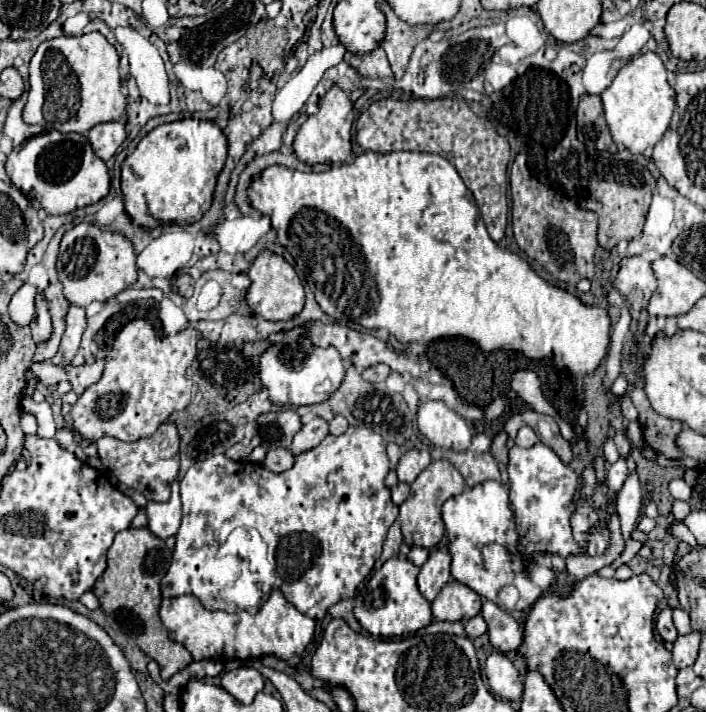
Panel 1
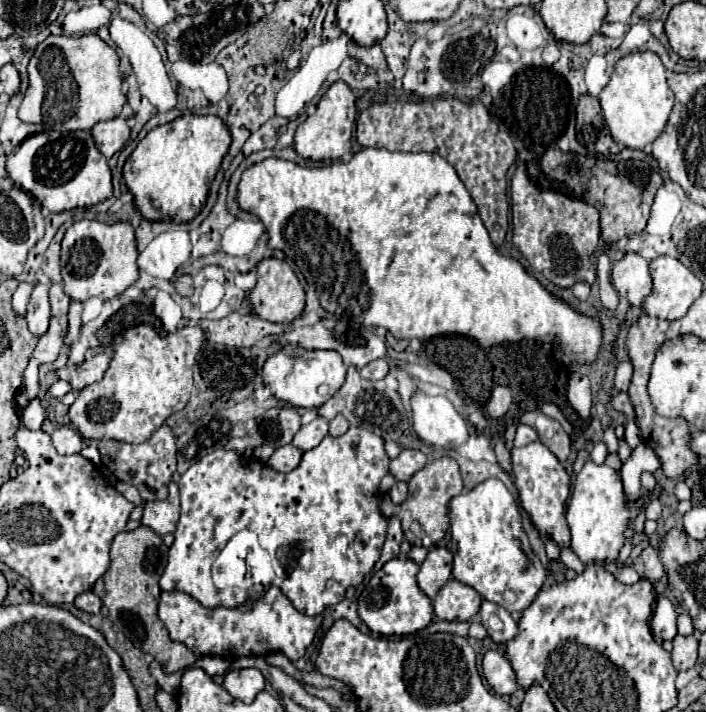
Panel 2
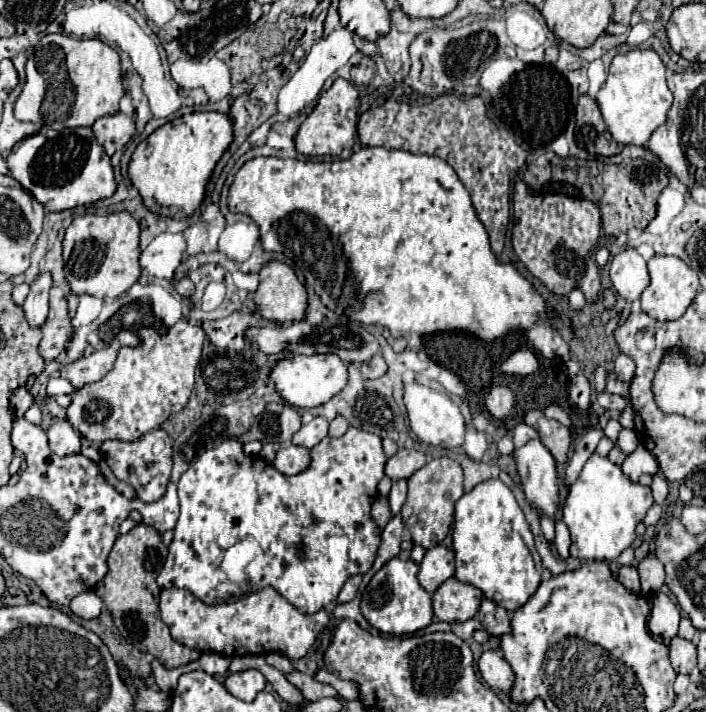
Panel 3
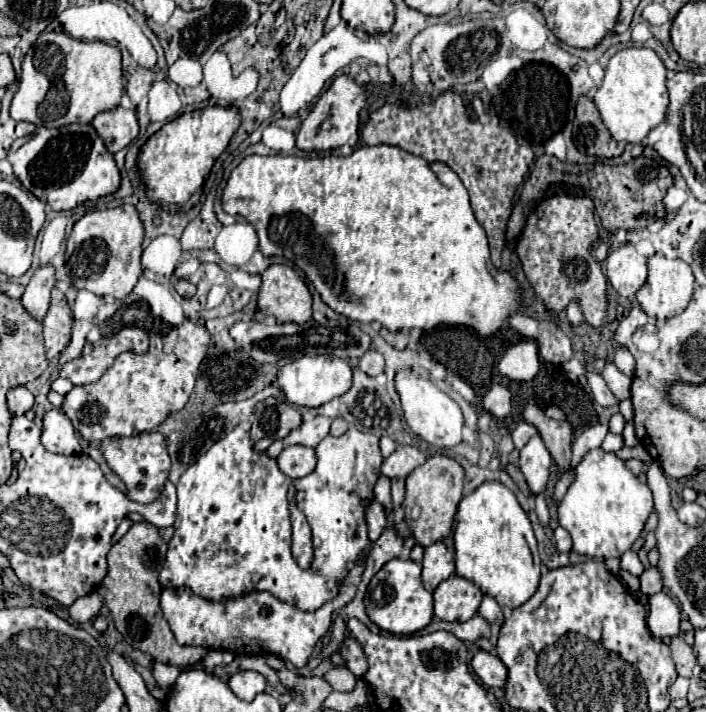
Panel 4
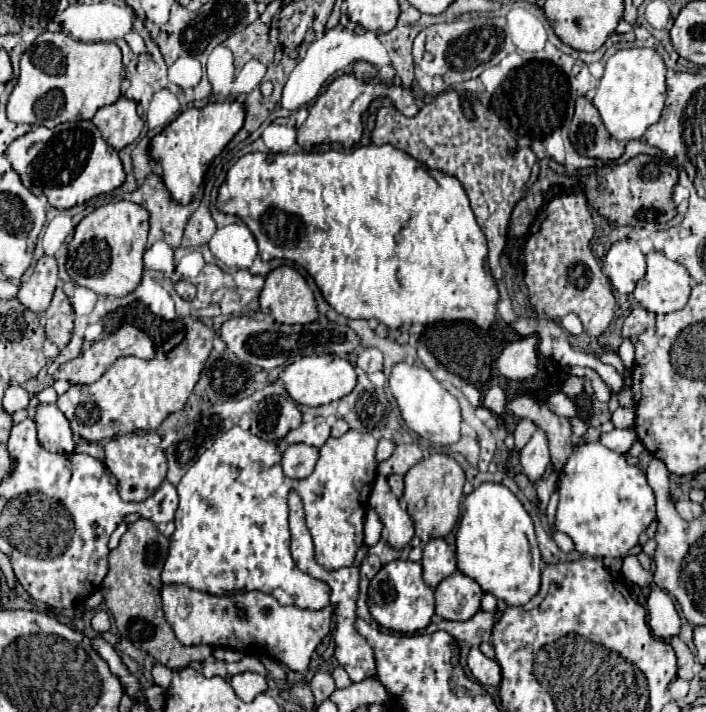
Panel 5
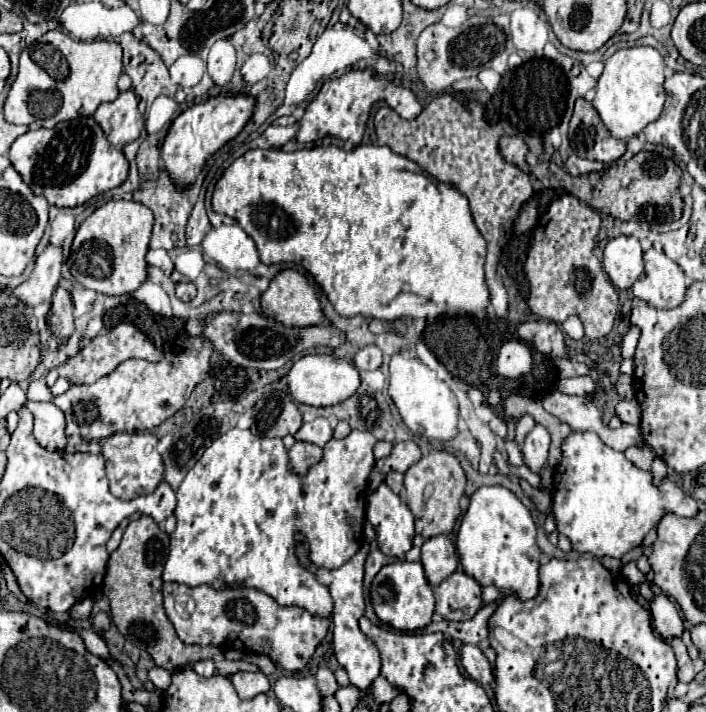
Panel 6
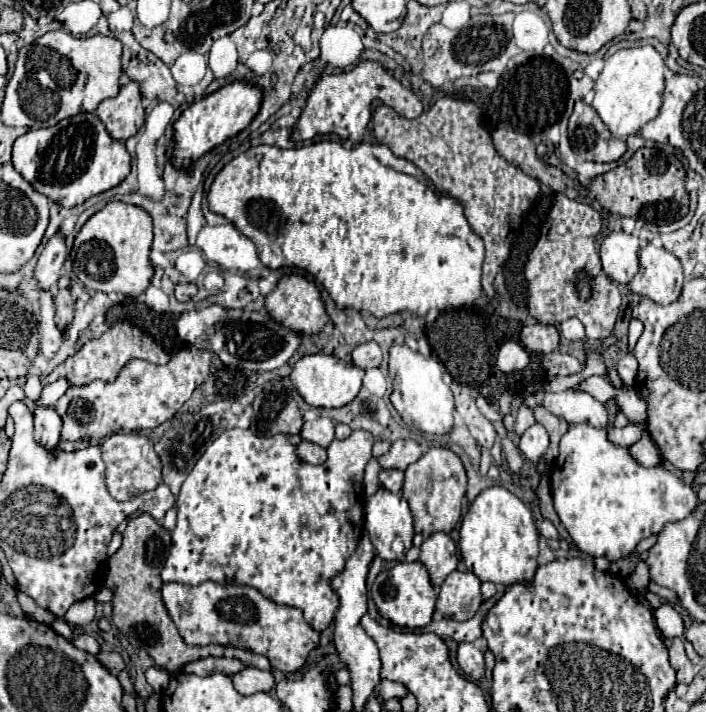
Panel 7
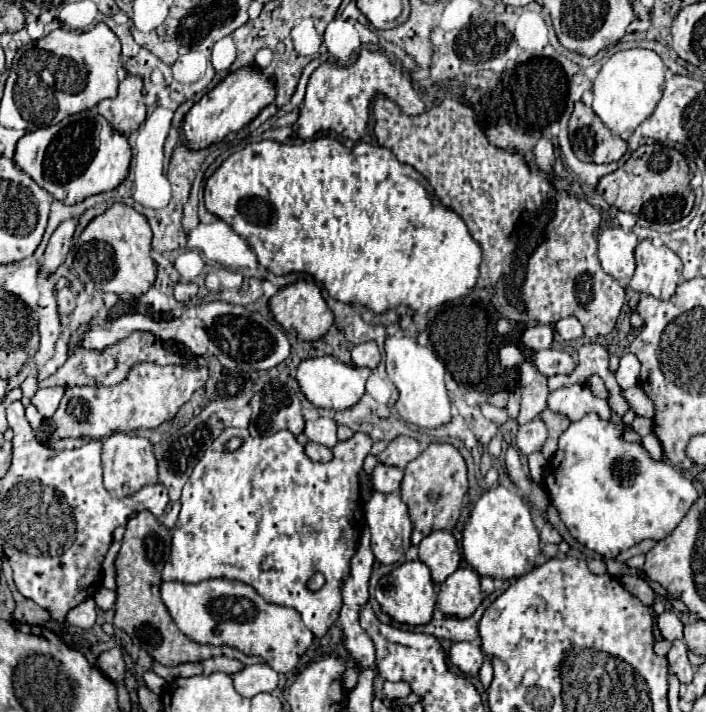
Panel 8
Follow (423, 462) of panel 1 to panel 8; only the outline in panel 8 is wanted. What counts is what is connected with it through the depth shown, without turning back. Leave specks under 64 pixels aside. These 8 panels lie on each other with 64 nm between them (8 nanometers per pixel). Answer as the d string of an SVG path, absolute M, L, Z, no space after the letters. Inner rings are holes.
M396 436L382 454L378 454L378 462L388 464L388 466L398 466L404 468L410 460L414 460L422 452L420 444L416 438L410 436Z

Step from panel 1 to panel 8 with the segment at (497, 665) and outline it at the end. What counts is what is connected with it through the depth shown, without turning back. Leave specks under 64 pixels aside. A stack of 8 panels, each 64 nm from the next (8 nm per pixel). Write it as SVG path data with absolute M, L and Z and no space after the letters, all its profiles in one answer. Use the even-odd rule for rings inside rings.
M456 642L450 648L450 662L464 674L478 676L482 660L484 660L482 650L472 642Z

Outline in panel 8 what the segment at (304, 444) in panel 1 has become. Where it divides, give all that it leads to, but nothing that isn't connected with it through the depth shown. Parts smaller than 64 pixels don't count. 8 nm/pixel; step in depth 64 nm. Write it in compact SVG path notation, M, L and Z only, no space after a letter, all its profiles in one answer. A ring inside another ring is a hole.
M316 418L306 422L306 432L304 432L312 442L324 444L328 448L334 448L338 444L336 438L336 422L332 418Z

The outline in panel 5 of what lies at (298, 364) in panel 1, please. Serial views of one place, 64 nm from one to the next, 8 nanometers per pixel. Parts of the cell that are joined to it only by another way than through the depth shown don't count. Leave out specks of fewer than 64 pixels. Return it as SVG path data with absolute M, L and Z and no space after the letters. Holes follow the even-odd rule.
M334 354L304 356L304 358L296 360L294 364L286 366L286 370L280 374L280 378L284 380L284 386L286 386L288 394L294 398L294 402L304 404L304 406L322 406L322 404L336 402L336 400L348 396L358 380L354 366L346 358L334 356Z

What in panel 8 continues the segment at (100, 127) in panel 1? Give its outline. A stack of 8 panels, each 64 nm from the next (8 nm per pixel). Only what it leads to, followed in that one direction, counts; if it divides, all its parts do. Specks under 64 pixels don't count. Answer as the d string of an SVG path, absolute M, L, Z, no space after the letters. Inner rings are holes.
M126 74L120 80L116 98L102 100L96 108L110 122L110 126L122 134L130 134L146 120L146 104L142 98L144 80L136 74Z

